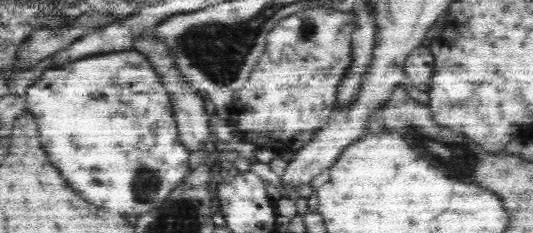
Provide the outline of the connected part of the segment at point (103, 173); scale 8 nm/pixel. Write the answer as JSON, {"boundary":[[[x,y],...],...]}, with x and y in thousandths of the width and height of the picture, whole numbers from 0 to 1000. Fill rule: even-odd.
{"boundary":[[[253,210],[163,236],[92,288],[43,412],[49,468],[60,468],[60,494],[68,502],[79,622],[90,639],[90,682],[120,742],[128,794],[135,794],[150,845],[173,863],[173,880],[188,880],[199,906],[221,880],[225,914],[278,914],[311,863],[356,751],[358,648],[330,579],[323,421],[278,249]]]}

